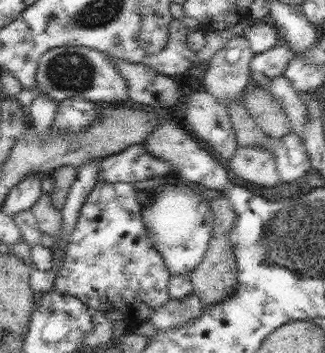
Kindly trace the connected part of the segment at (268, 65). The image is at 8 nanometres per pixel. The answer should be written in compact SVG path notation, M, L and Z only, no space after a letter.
M280 38L275 47L254 54L250 61L250 79L255 79L255 85L267 89L267 84L273 78L284 73L284 69L292 57L291 46L287 44L287 40Z

